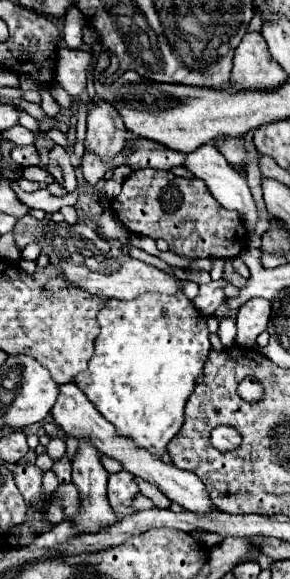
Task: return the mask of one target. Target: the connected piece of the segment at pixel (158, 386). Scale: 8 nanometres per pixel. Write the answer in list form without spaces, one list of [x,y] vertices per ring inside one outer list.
[[[177,291],[173,295],[147,293],[131,301],[107,299],[97,321],[101,333],[95,339],[95,353],[89,361],[89,369],[75,377],[75,385],[89,397],[97,411],[115,425],[119,435],[131,437],[139,447],[161,457],[167,443],[183,425],[185,403],[195,391],[197,379],[201,377],[205,359],[211,351],[207,319],[193,307],[183,291]]]

